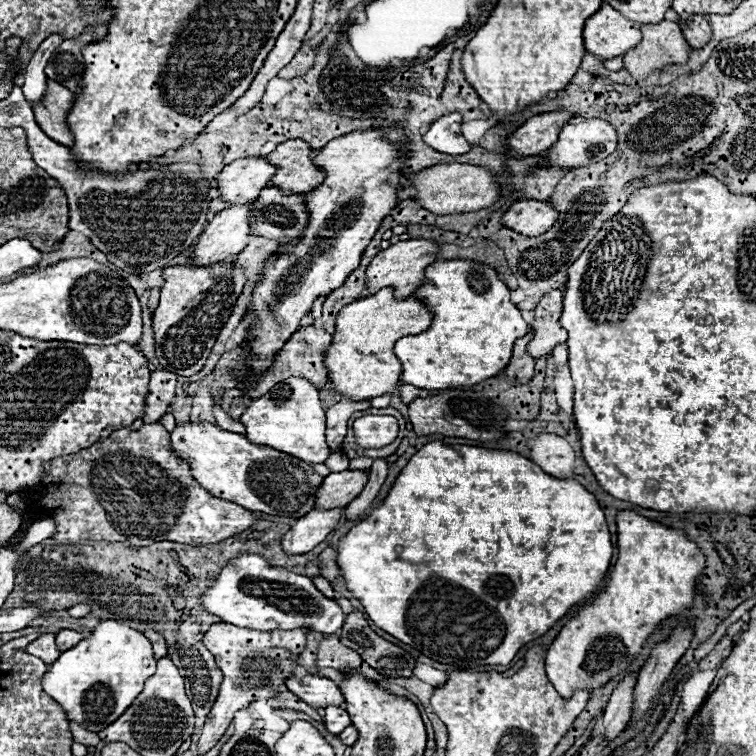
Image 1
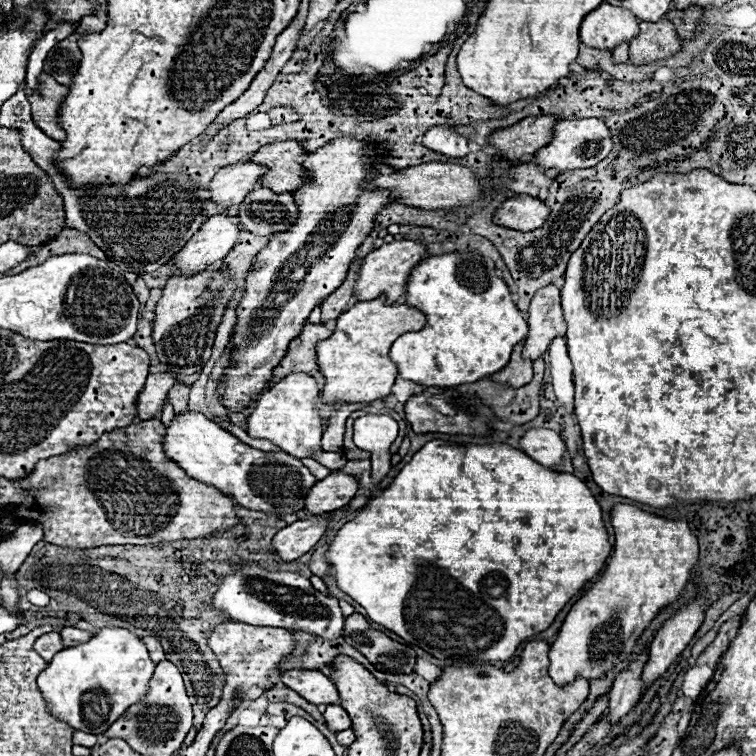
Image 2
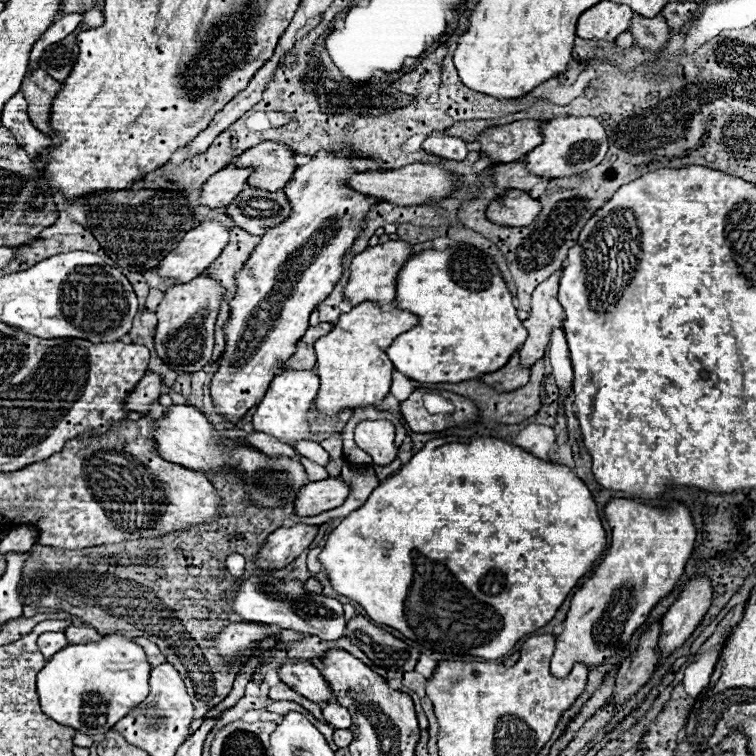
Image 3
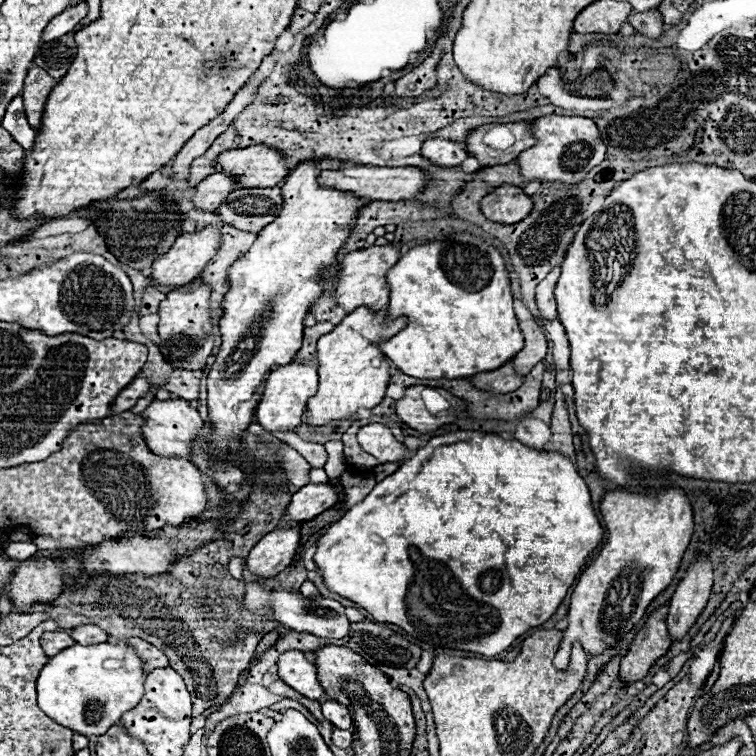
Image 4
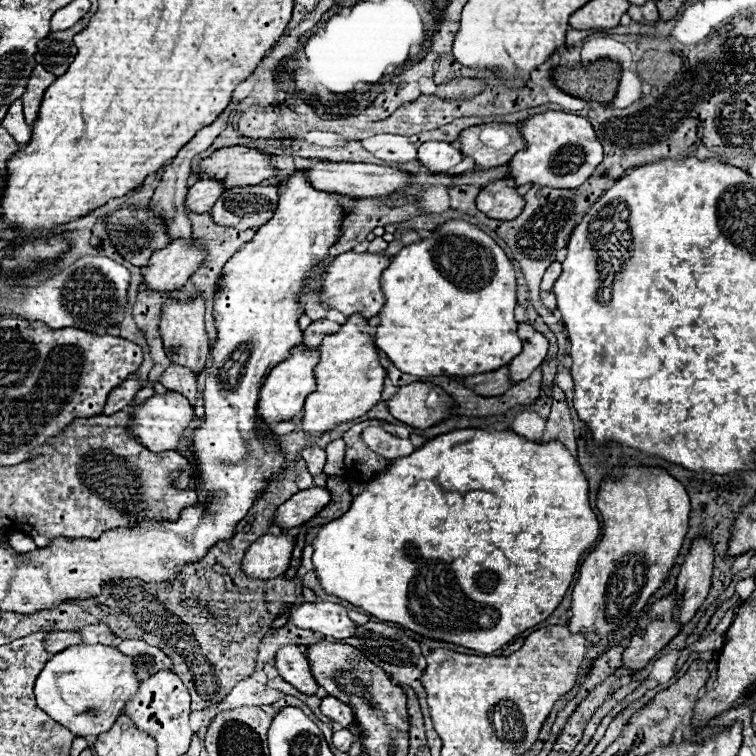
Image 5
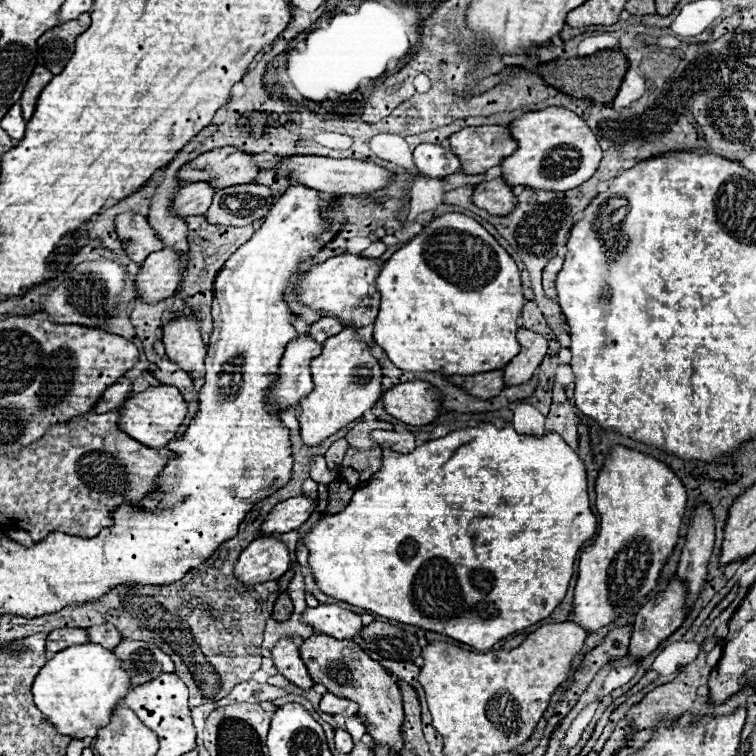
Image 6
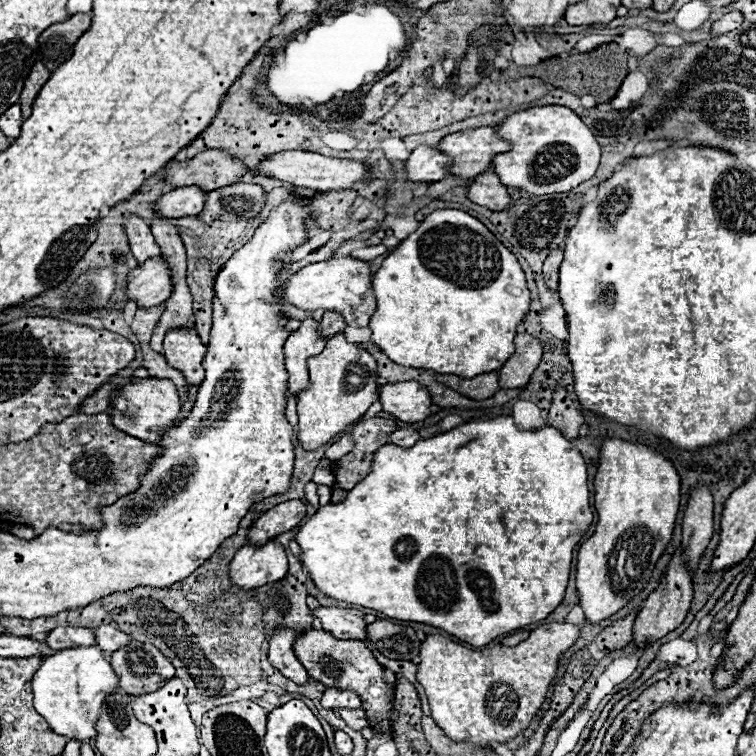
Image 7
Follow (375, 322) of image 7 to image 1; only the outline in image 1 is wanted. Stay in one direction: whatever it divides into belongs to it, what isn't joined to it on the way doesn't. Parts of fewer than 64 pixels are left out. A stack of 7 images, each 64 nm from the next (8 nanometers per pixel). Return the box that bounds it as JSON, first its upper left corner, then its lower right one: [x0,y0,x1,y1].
[394,260,528,390]

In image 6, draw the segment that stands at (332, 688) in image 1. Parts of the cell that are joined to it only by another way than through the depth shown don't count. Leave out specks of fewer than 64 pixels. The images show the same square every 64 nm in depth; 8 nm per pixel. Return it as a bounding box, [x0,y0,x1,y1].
[272,640,314,690]

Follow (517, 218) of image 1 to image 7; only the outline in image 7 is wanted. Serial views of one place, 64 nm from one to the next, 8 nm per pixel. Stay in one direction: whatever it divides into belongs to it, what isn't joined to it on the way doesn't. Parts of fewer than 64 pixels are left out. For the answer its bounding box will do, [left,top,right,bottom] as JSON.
[468,172,510,212]

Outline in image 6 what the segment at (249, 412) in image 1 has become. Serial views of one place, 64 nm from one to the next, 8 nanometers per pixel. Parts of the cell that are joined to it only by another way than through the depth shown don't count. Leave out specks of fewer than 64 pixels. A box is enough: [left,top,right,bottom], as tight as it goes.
[266,336,322,412]

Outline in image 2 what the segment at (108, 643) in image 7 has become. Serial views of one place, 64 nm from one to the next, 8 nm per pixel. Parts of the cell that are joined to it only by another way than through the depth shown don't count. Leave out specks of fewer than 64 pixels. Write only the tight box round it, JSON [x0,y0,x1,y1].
[60,628,92,648]

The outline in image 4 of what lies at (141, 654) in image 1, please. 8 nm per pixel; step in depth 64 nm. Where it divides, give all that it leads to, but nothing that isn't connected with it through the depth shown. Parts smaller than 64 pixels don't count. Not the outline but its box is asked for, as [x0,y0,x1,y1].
[36,642,144,736]

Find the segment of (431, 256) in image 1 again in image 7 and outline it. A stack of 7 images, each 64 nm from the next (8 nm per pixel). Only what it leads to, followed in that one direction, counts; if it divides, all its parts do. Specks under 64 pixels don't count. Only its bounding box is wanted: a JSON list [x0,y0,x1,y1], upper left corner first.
[280,256,376,326]

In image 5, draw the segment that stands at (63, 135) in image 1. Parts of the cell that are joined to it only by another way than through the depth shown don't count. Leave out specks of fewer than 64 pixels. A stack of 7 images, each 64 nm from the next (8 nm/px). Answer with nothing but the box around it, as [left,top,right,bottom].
[22,66,56,124]

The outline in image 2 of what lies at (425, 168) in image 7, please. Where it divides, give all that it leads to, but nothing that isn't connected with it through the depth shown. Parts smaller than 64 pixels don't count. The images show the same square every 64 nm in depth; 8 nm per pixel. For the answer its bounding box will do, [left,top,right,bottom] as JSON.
[422,124,468,158]

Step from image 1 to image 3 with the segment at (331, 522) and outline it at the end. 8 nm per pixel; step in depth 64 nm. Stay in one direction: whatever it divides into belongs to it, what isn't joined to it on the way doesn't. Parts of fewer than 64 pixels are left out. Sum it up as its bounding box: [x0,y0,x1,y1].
[256,524,318,570]

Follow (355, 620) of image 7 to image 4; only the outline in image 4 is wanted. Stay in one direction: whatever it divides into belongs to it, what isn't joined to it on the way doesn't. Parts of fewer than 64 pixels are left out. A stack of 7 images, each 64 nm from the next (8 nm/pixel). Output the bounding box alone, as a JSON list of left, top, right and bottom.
[242,582,350,640]

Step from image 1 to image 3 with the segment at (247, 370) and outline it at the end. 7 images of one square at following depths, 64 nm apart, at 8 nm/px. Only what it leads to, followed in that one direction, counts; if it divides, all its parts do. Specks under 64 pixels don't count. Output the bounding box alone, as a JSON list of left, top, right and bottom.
[282,322,332,370]

